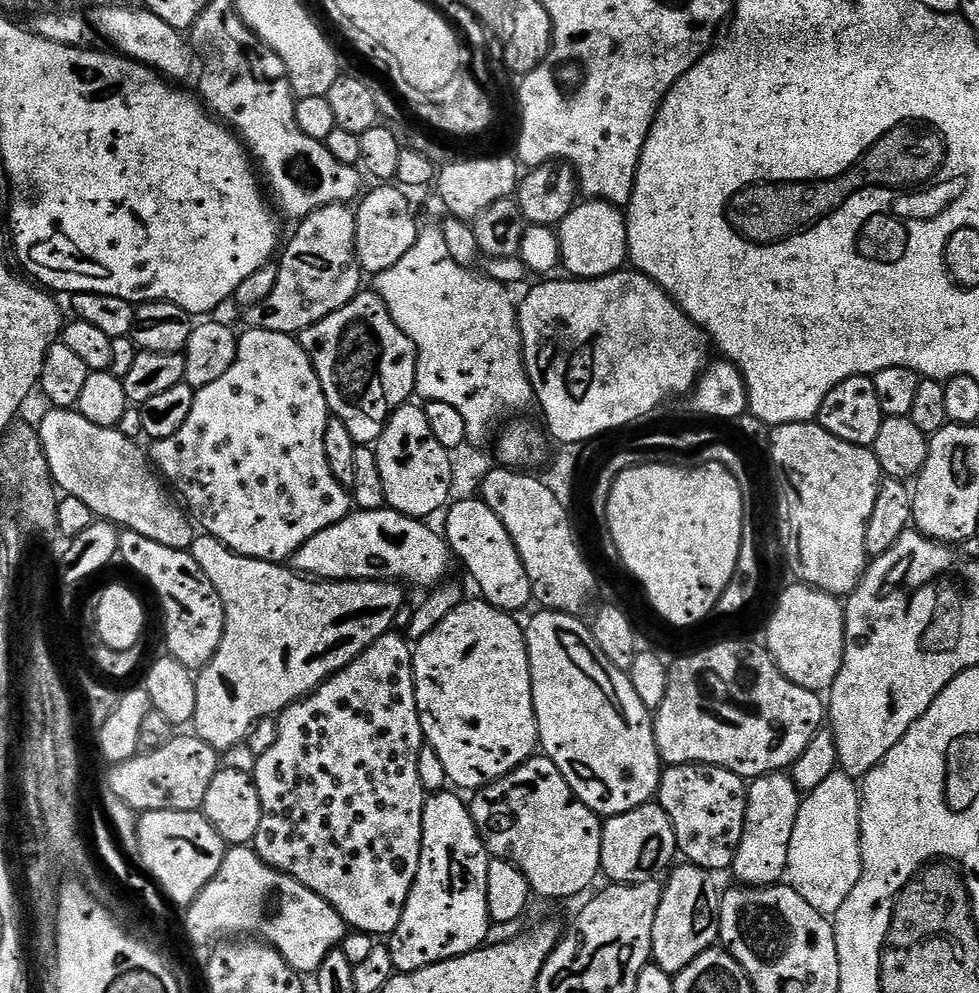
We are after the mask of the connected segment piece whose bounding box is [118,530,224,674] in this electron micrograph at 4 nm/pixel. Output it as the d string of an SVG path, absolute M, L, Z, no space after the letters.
M127 530L119 533L119 559L124 559L128 568L133 568L142 579L148 580L150 587L160 599L164 611L164 644L167 655L172 656L193 674L207 666L218 654L218 646L224 633L224 607L214 582L202 574L202 566L194 562L191 551L182 548L162 546L137 532Z

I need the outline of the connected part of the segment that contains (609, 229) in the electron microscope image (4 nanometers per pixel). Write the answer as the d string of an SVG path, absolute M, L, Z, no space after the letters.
M585 199L577 203L558 225L562 268L569 277L597 280L625 267L628 255L628 221L617 205L604 200Z

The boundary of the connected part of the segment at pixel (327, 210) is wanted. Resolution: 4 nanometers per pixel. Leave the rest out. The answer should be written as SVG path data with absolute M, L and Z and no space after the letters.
M349 205L322 206L295 228L292 241L287 241L279 253L276 285L270 290L270 298L262 298L262 302L243 309L248 328L296 336L342 310L362 291L362 269L356 261L356 213Z

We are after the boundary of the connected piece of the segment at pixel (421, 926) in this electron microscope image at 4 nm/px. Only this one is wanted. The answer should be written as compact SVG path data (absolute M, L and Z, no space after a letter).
M452 790L433 792L424 802L424 813L422 814L422 858L418 866L418 874L414 878L414 886L406 898L406 906L402 910L402 918L398 922L396 929L390 933L390 939L387 941L390 958L394 958L394 966L397 973L417 972L426 966L434 966L443 960L453 960L456 956L465 956L476 951L477 948L485 947L486 941L489 939L489 937L487 938L488 928L491 929L493 927L490 910L486 906L486 870L490 859L488 847L484 845L484 840L478 834L476 823L472 817L471 807L466 803L466 800L463 800L460 796L455 796L455 794L460 795Z

